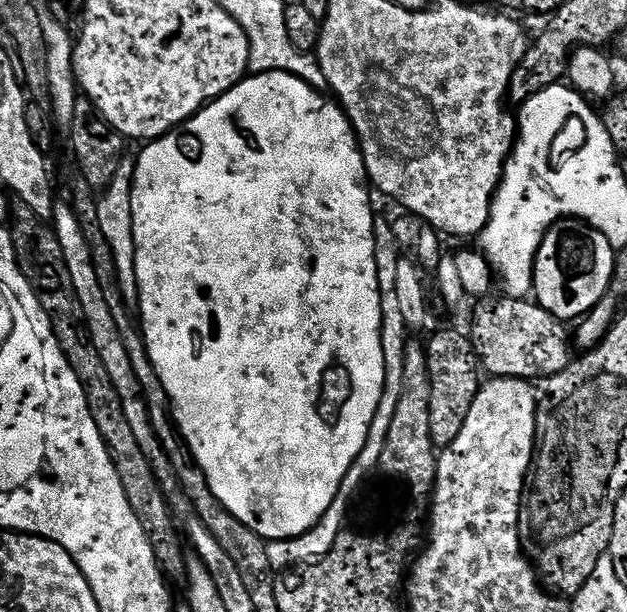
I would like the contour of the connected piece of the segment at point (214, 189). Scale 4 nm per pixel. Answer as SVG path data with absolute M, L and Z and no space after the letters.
M263 71L250 74L248 77L236 83L231 90L223 93L212 103L205 104L193 118L188 119L180 127L174 127L172 131L162 135L159 139L146 142L141 151L141 156L136 156L133 169L133 192L131 193L131 213L135 225L135 277L137 278L137 302L139 315L139 330L145 336L145 348L149 354L151 365L163 385L163 389L169 398L169 405L173 422L177 424L177 430L185 446L188 447L193 462L197 468L207 477L207 485L211 485L211 493L219 497L219 501L247 529L251 529L260 539L272 541L275 539L294 539L303 533L307 533L331 509L331 501L335 501L342 494L341 486L356 459L362 458L361 451L370 442L369 430L373 427L375 413L383 398L385 388L385 358L383 357L383 337L381 336L381 286L379 285L379 273L377 272L377 242L375 241L375 229L373 220L375 212L369 204L369 191L367 176L365 174L365 162L361 156L361 147L357 143L357 135L344 109L336 98L313 88L310 83L295 77L286 71Z

